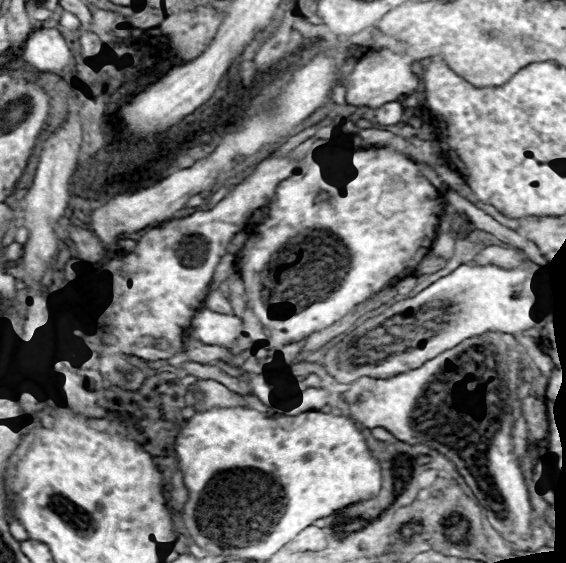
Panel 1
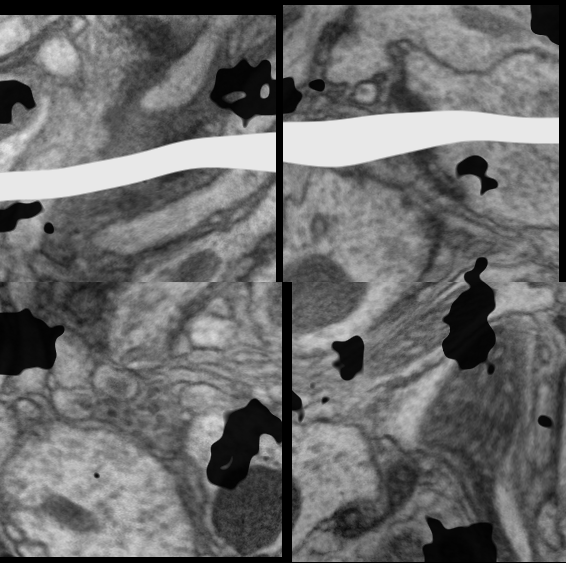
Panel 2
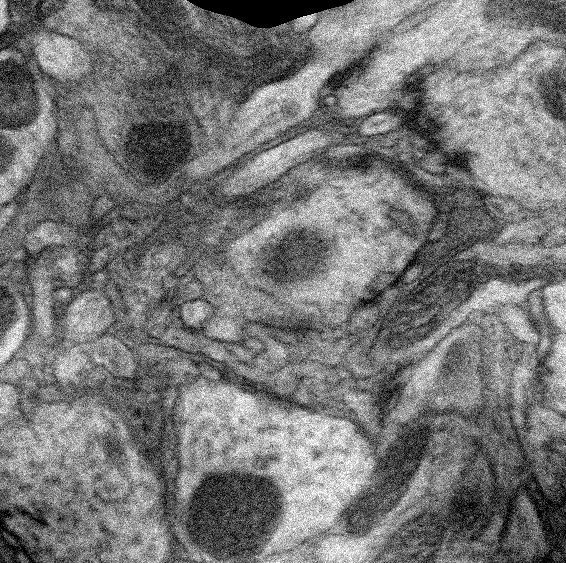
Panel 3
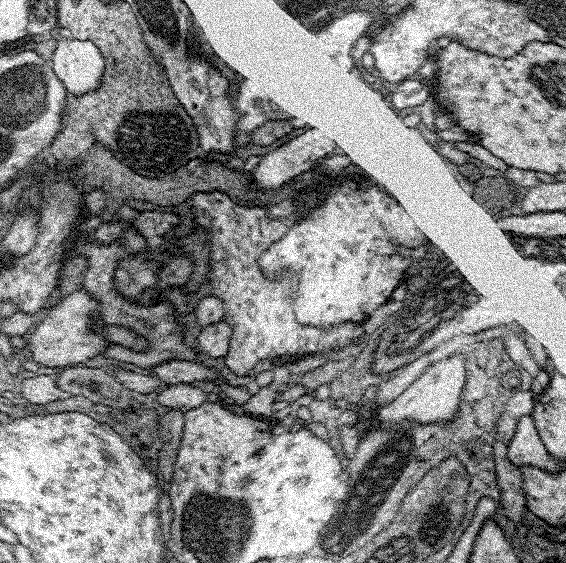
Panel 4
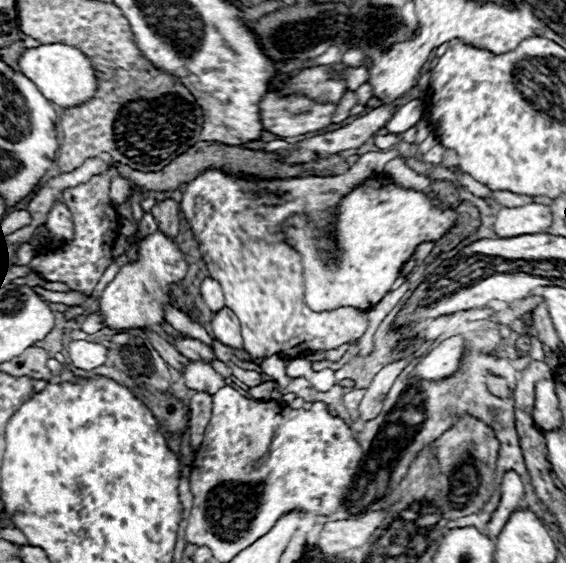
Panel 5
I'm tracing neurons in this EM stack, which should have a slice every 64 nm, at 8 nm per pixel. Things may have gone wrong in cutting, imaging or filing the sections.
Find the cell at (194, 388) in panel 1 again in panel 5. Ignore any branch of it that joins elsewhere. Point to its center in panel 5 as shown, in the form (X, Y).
(196, 377)

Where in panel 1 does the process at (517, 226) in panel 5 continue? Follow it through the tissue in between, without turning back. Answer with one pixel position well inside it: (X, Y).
(508, 259)

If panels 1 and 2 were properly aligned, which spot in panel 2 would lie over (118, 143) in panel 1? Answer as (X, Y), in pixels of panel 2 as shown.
(116, 143)

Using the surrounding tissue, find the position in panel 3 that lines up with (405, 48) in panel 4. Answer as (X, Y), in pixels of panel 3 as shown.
(375, 86)

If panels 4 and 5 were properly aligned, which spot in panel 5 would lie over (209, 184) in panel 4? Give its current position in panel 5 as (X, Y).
(206, 175)

